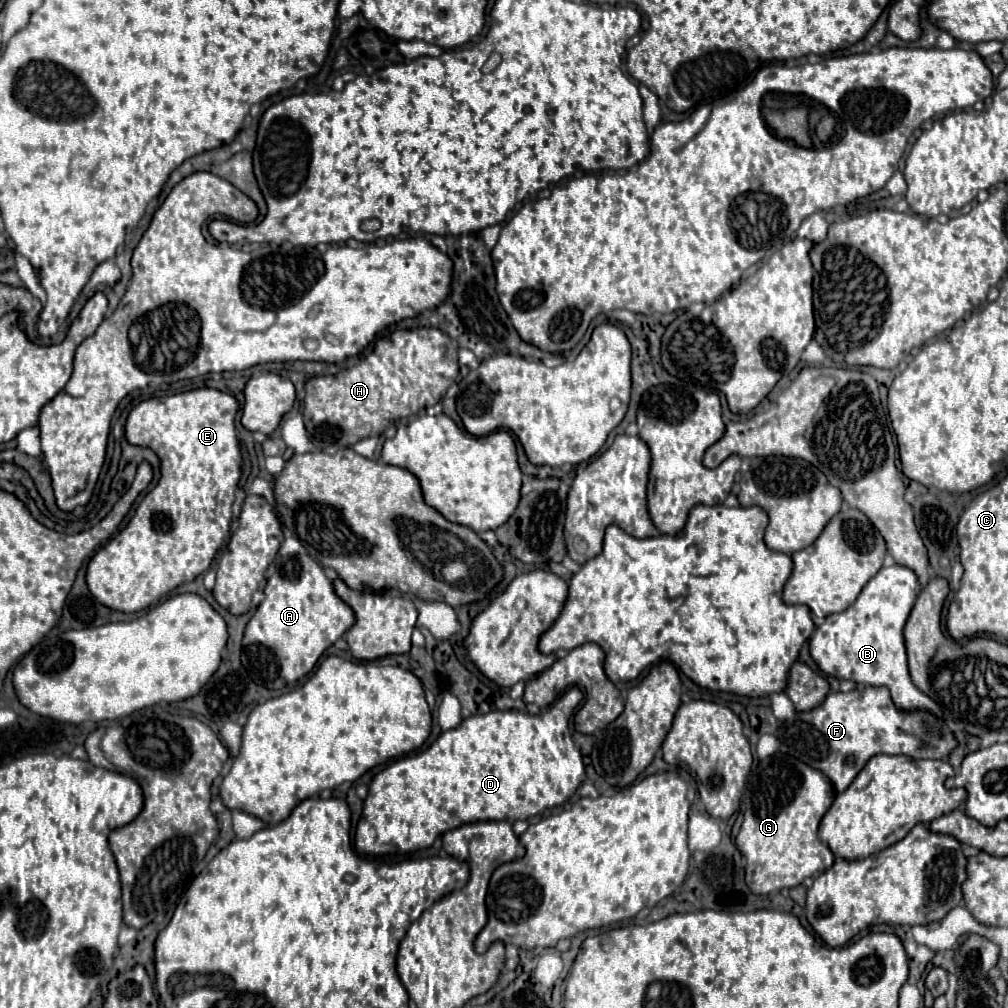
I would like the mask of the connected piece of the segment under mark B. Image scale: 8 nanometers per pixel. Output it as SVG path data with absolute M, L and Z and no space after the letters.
M905 566L881 568L877 576L873 576L857 600L843 612L831 614L825 622L813 632L809 648L817 666L835 678L855 680L859 684L871 686L887 686L891 690L891 698L899 710L925 708L935 714L941 714L939 706L925 696L909 678L907 670L907 654L903 628L909 618L909 612L917 598L917 574Z

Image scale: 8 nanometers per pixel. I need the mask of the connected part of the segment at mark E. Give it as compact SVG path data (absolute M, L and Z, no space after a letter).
M195 390L149 398L139 402L127 418L125 436L131 444L149 446L161 458L161 478L157 486L137 506L129 524L111 538L87 564L87 586L105 606L121 612L139 612L163 600L173 588L203 574L229 534L235 488L241 480L241 446L235 430L239 404L235 396L215 390Z

